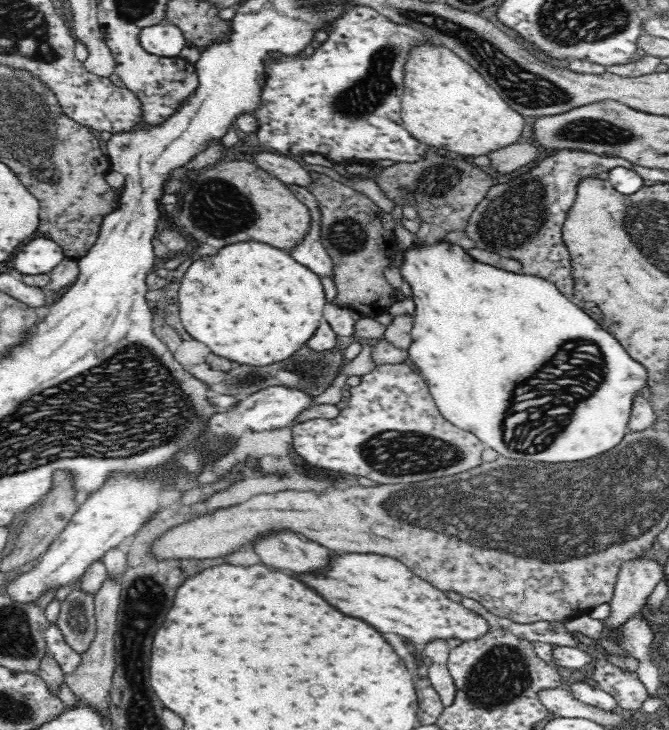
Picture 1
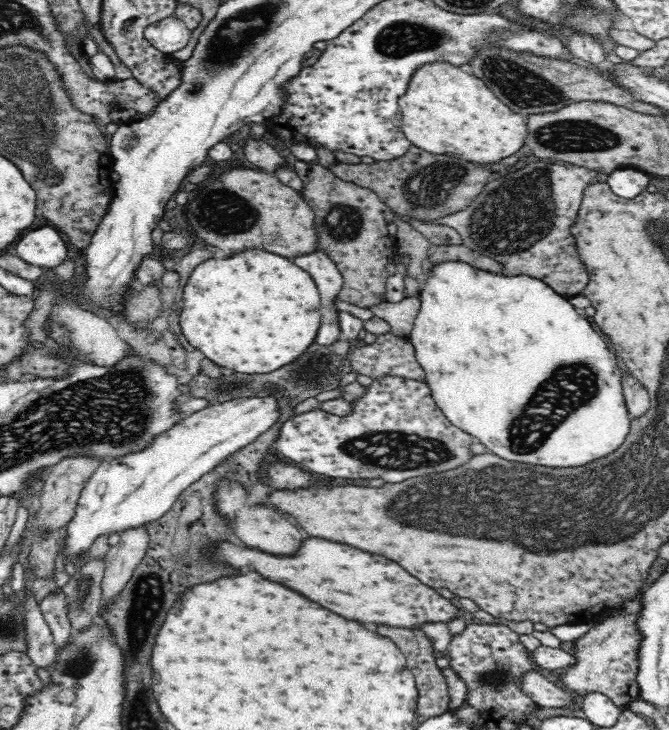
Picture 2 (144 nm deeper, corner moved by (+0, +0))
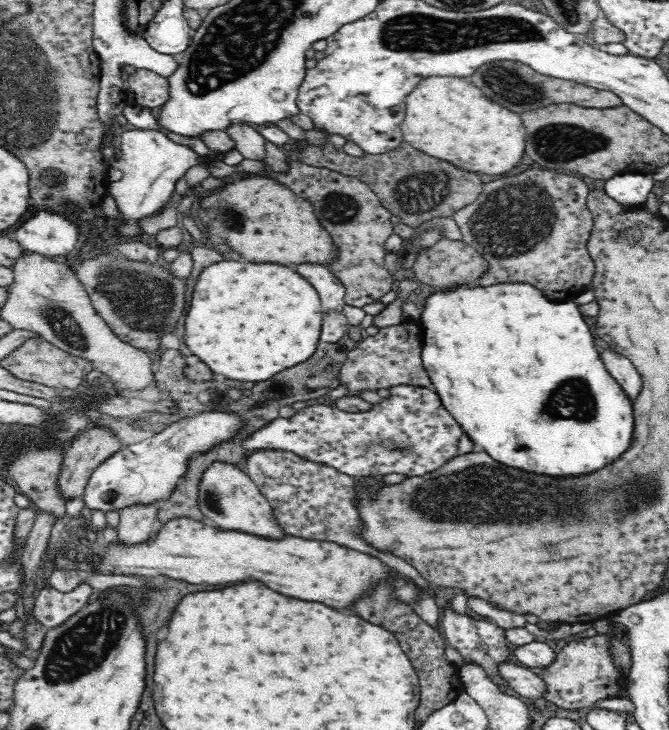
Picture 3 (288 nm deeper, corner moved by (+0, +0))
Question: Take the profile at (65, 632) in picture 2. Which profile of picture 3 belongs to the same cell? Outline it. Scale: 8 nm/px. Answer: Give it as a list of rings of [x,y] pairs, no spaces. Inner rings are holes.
[[[80,584],[72,592],[60,592],[52,586],[44,586],[36,596],[34,618],[36,622],[44,624],[44,628],[60,628],[64,622],[68,622],[68,618],[72,618],[88,604],[88,598],[92,598],[92,594],[94,588],[88,584]]]

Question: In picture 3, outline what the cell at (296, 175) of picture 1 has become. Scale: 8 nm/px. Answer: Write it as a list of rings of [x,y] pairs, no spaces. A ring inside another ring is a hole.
[[[246,124],[228,126],[228,138],[236,144],[236,150],[244,156],[244,160],[266,160],[266,140],[254,128]]]

